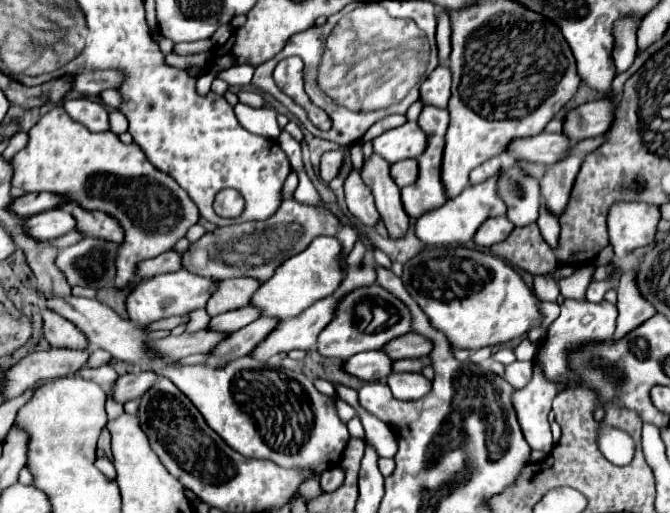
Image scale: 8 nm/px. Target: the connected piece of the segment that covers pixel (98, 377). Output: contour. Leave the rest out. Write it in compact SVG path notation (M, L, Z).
M102 365L102 367L96 367L96 369L84 369L82 371L82 377L86 379L90 379L90 381L94 381L94 383L98 383L98 385L102 385L104 389L108 389L116 379L118 379L118 375L116 375L116 371L112 369L111 365Z

